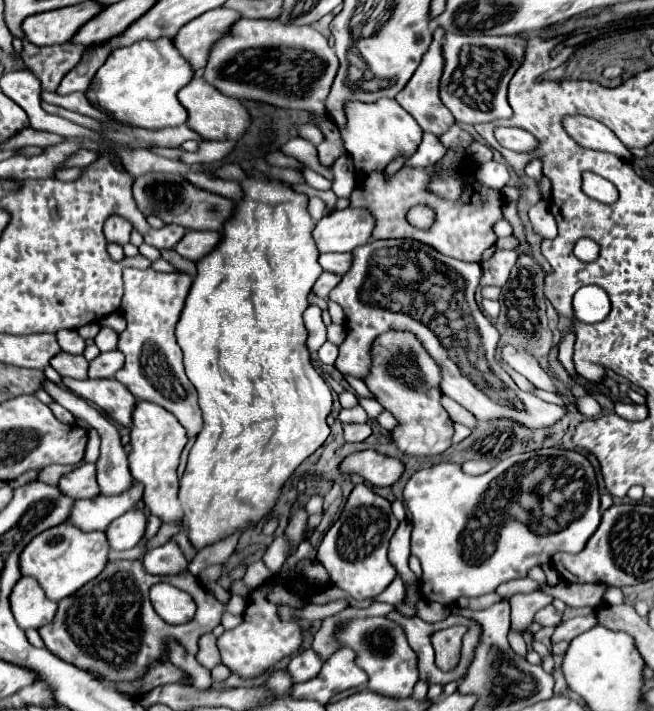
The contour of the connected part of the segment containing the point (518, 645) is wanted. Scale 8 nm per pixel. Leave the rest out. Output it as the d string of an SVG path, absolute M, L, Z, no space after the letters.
M510 631L508 642L510 643L510 646L512 646L512 650L514 650L520 658L526 658L526 642L524 642L524 638L520 636L520 633Z

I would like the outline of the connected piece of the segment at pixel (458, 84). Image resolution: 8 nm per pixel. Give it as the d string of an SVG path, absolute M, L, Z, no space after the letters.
M450 32L444 36L440 98L458 124L476 124L478 112L480 120L482 114L486 114L484 122L512 118L512 108L508 104L508 84L522 66L524 52L526 38L522 36L462 36Z

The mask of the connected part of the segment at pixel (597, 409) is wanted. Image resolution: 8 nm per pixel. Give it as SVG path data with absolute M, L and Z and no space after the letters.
M592 396L578 398L576 404L578 404L578 410L580 410L586 418L594 418L594 416L598 416L598 414L602 412L602 406L600 406Z

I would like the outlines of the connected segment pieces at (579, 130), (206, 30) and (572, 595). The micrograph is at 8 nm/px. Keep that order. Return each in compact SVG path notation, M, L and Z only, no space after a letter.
M566 116L564 118L564 130L568 132L568 136L580 144L582 148L590 148L590 150L604 150L604 152L612 152L624 160L630 160L633 155L630 150L614 136L614 132L610 128L606 128L602 122L588 118L588 116Z
M226 6L214 8L198 16L196 20L188 22L176 36L174 46L176 50L186 58L192 70L204 68L210 46L228 32L228 28L240 18L236 10L230 10Z
M532 568L528 572L528 578L538 582L538 592L562 598L572 608L582 608L582 606L598 608L606 588L604 584L570 584L570 582L560 582L558 586L550 586L540 568Z

